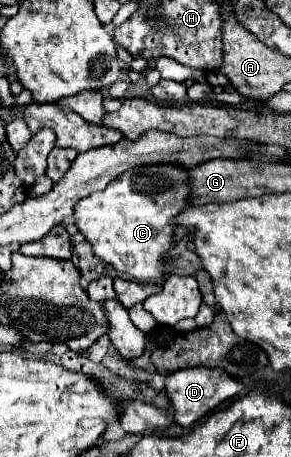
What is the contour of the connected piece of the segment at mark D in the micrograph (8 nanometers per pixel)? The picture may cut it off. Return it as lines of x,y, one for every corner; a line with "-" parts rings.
187,367
187,369
173,371
171,375
165,377
165,393
171,401
171,407
175,413
175,423
179,423
183,427
193,425
195,421
199,421
201,417
211,413
219,403
235,397
241,389
243,389
243,385
239,381
235,381
233,377
229,377
229,373
225,373
223,369

